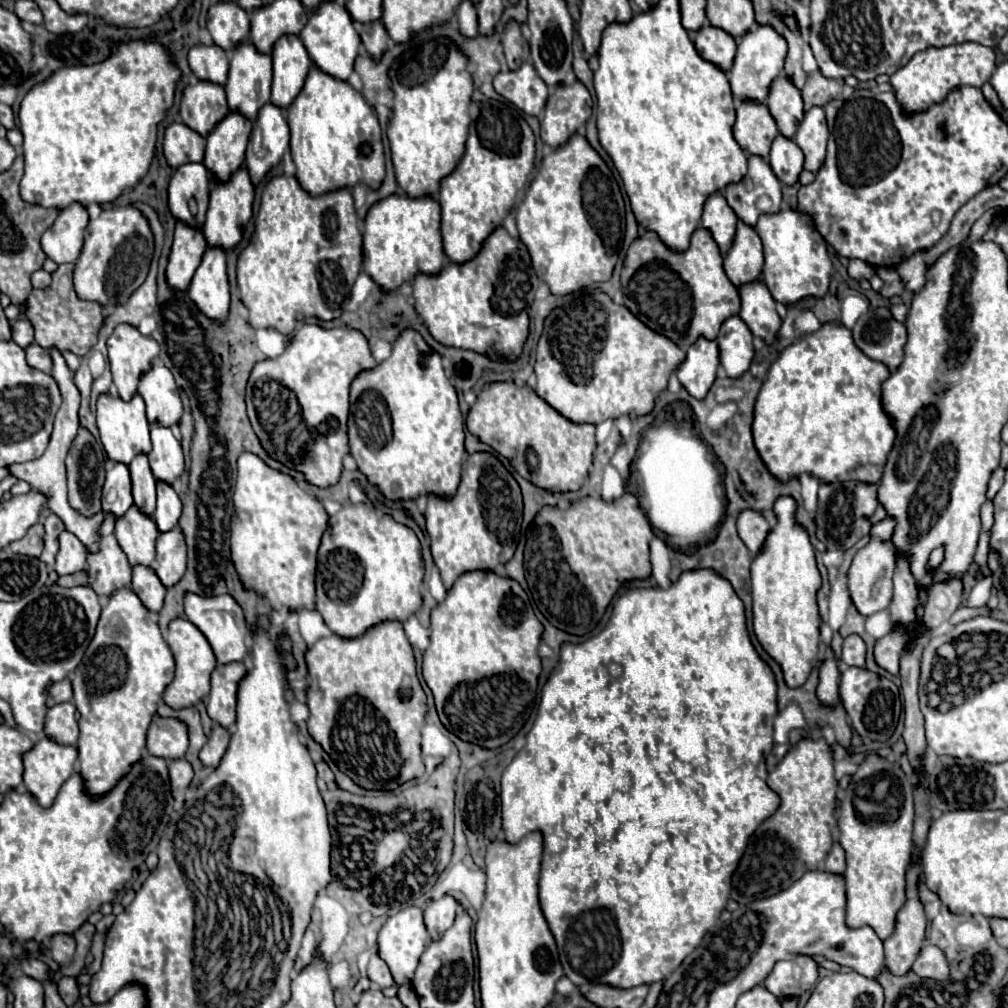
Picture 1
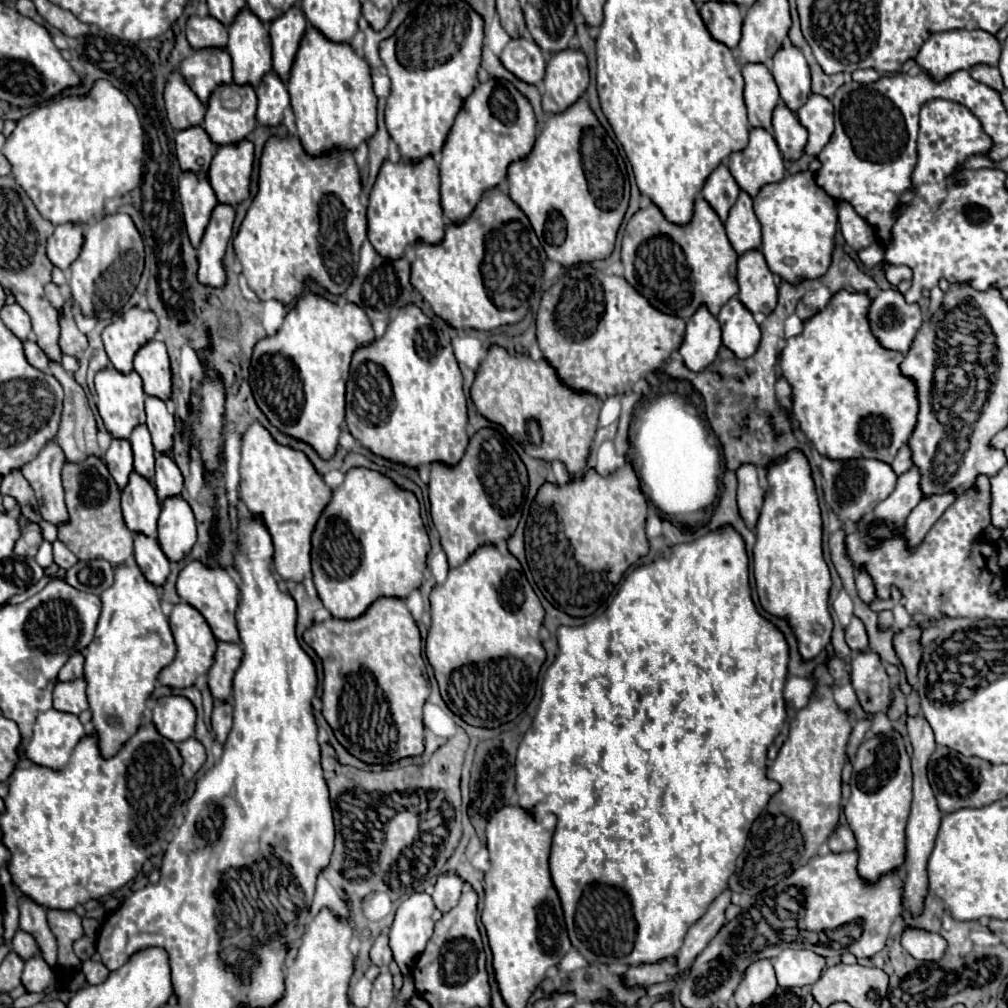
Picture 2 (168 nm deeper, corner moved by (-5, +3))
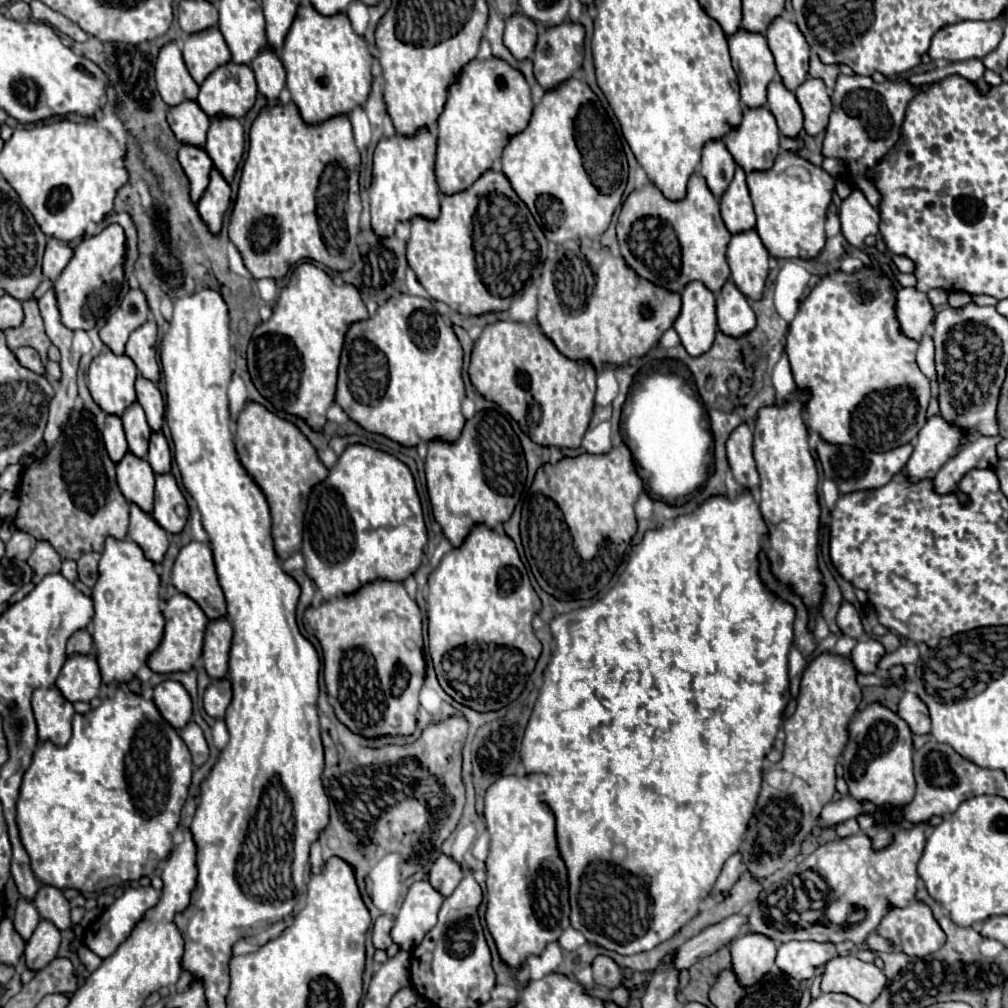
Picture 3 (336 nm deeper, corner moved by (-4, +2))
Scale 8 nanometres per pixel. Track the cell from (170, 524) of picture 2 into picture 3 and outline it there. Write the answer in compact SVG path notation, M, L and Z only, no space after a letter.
M170 472L156 476L152 516L170 534L178 534L188 520L188 504Z

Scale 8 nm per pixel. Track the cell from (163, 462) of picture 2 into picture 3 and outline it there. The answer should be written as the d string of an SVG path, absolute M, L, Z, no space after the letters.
M152 432L146 458L148 458L148 462L150 462L150 466L152 466L152 470L154 470L156 474L170 472L170 460L172 460L172 454L170 454L168 442L166 442L166 438L164 438L162 432Z

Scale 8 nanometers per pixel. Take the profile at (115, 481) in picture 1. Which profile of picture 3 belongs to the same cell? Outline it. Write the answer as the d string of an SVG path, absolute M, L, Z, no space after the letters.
M106 414L102 436L104 436L104 444L106 444L110 458L114 462L120 462L122 456L126 454L126 450L128 450L128 444L126 444L126 438L124 438L122 420L116 414Z

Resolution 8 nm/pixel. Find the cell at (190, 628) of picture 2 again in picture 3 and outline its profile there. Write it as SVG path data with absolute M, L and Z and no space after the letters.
M180 592L164 602L162 614L166 620L164 636L162 636L158 648L148 656L148 666L152 672L160 672L160 674L186 672L194 666L194 662L202 654L202 640L204 640L204 630L206 630L208 618L192 598L188 598L186 594L180 594Z

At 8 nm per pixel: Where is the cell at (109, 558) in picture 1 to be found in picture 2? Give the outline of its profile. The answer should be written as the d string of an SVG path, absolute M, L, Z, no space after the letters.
M89 457L87 461L73 465L63 465L63 489L65 501L69 509L69 525L59 527L59 541L63 541L77 557L89 559L105 559L113 567L123 565L133 557L133 533L125 527L121 505L119 505L119 489L109 475L105 463L101 459Z

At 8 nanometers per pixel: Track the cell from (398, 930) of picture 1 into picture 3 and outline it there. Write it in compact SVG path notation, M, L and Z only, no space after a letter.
M428 880L414 882L396 914L392 940L400 944L402 950L416 948L436 924L442 900L442 894L434 890Z

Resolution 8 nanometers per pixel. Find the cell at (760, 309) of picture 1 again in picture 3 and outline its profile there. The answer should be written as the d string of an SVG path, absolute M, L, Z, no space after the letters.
M746 230L732 234L726 250L730 278L752 300L760 300L768 276L768 250L764 248L758 232Z

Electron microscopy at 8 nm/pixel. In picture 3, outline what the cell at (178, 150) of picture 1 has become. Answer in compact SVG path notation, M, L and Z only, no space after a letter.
M170 40L162 46L158 52L156 64L156 86L160 96L168 106L174 106L186 98L196 98L198 94L198 84L190 76L184 60L182 60L182 50L176 40Z

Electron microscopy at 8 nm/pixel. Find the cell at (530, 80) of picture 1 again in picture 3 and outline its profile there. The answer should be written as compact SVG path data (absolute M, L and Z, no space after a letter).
M524 14L508 16L504 28L504 44L518 60L530 56L536 44L536 24L532 22L532 18Z

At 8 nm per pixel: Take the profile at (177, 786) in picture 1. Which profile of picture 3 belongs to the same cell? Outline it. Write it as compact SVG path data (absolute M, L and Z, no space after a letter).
M190 720L188 726L180 728L178 732L180 732L180 738L186 742L186 746L190 750L194 764L202 766L208 760L208 744L206 744L206 738L204 738L200 726L194 720Z

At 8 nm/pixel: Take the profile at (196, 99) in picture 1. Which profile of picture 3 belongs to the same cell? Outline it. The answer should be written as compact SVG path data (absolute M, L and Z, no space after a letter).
M218 26L188 34L182 44L182 54L188 72L198 84L204 82L204 78L216 70L216 66L230 62L230 50Z

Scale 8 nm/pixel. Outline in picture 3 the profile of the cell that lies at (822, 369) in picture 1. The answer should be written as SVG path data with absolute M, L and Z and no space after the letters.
M864 266L852 274L836 270L824 276L800 304L786 336L786 352L796 386L812 392L806 404L810 430L818 432L830 444L848 444L874 452L892 450L914 440L926 422L930 402L930 380L916 364L916 350L918 342L900 334L900 322L896 322L896 288L888 274L880 268Z

